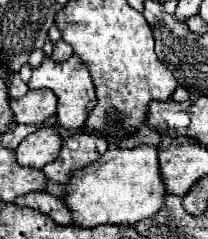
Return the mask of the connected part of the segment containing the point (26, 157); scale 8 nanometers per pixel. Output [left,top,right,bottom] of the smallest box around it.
[16,128,60,170]

